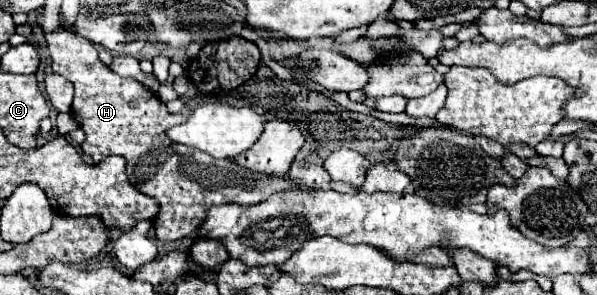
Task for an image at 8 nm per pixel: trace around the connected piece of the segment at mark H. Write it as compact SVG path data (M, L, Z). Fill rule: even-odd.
M57 28L55 32L47 34L47 46L51 52L53 66L51 70L55 74L65 76L73 86L75 86L75 100L71 106L71 116L75 122L85 132L85 142L81 144L81 150L93 158L93 162L101 162L107 156L123 156L127 162L127 176L129 182L143 194L155 198L159 202L159 212L155 218L155 234L161 242L173 242L173 240L183 240L189 238L197 226L205 220L205 214L211 206L217 204L239 204L239 206L251 206L257 202L263 202L271 198L273 194L279 194L281 190L289 190L293 186L307 190L309 186L299 184L297 180L291 180L289 174L281 178L265 178L265 174L251 174L251 170L245 170L243 166L237 166L235 160L217 160L197 148L189 148L183 144L175 144L169 136L167 130L185 122L191 116L191 108L183 108L177 114L171 114L167 106L159 100L157 94L151 90L145 90L135 78L123 78L111 72L105 64L101 64L97 56L97 48L87 40L79 38L77 34L67 32L65 28Z

